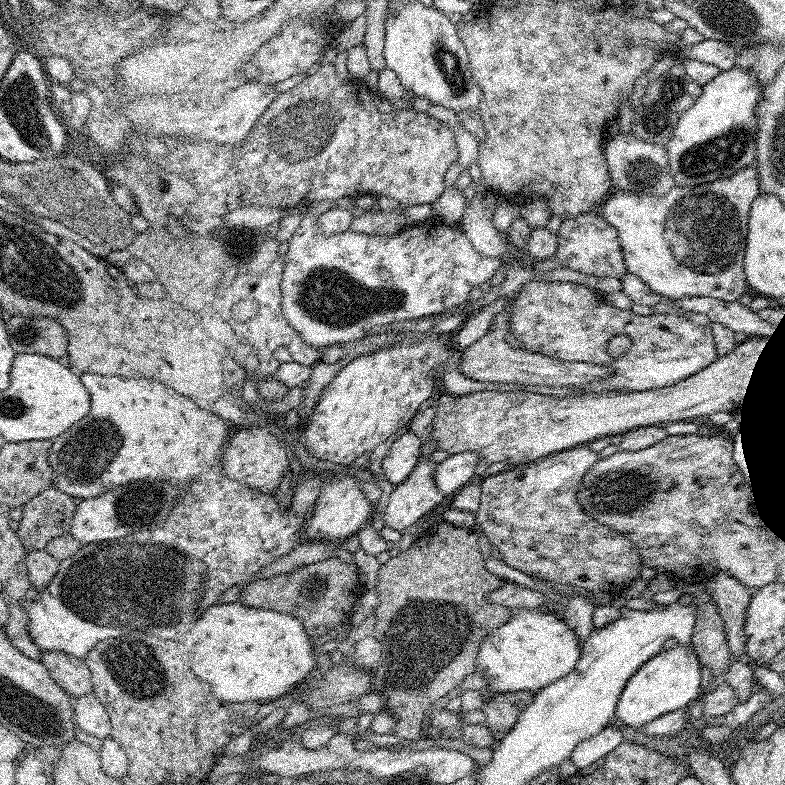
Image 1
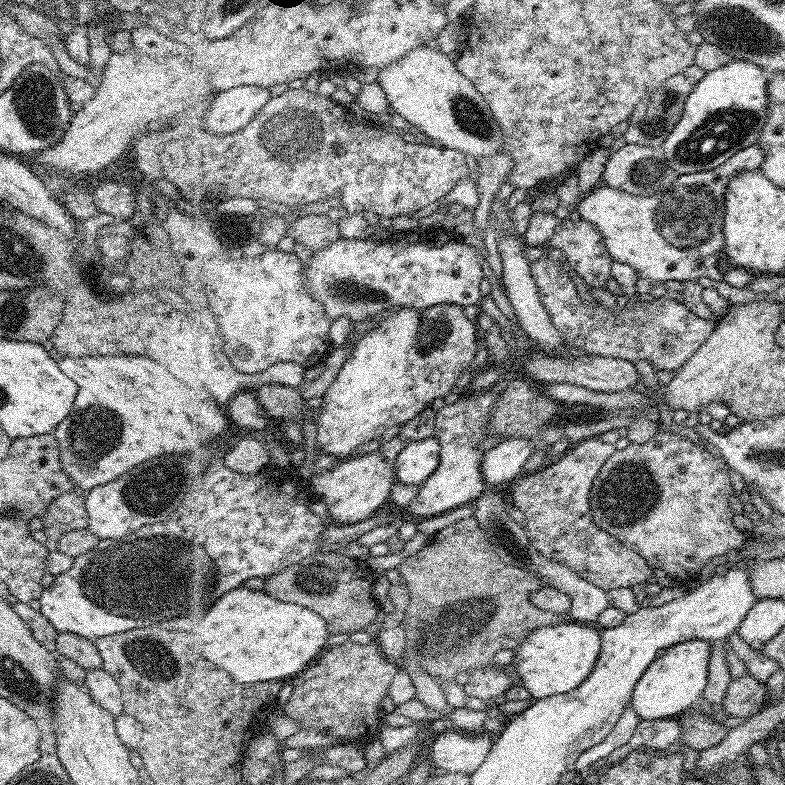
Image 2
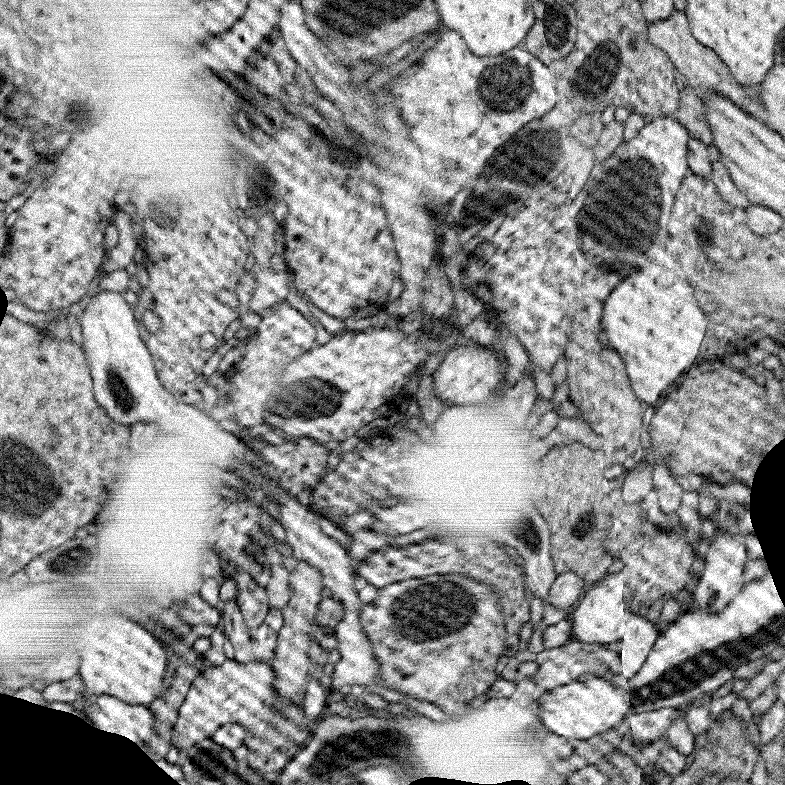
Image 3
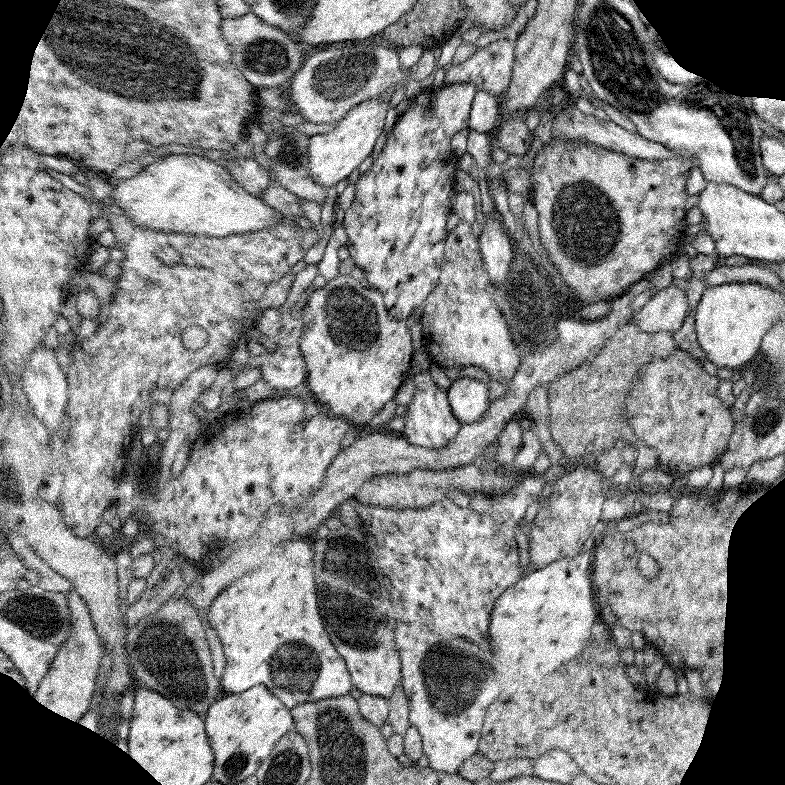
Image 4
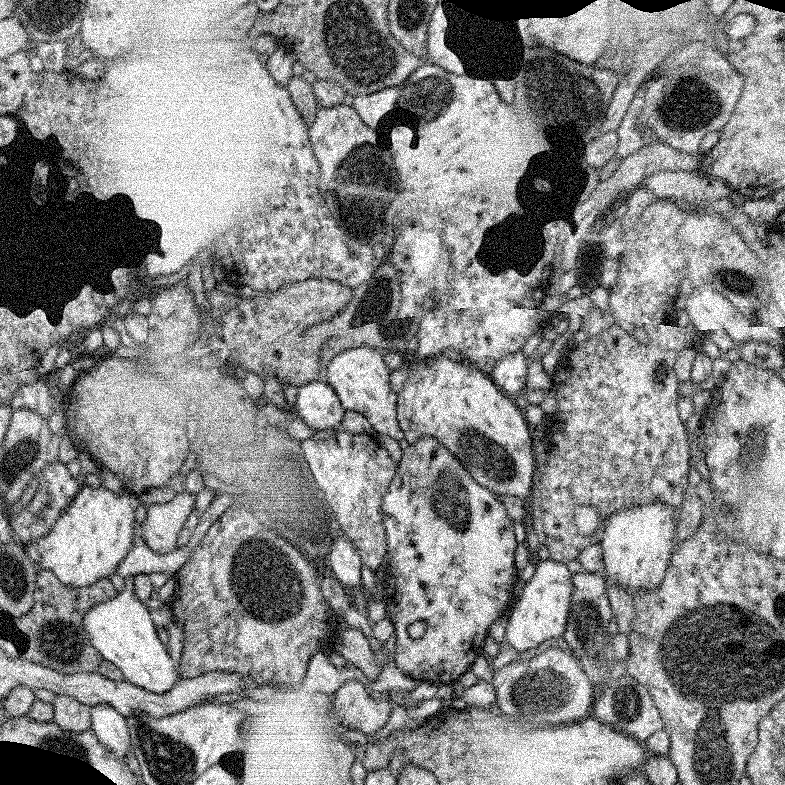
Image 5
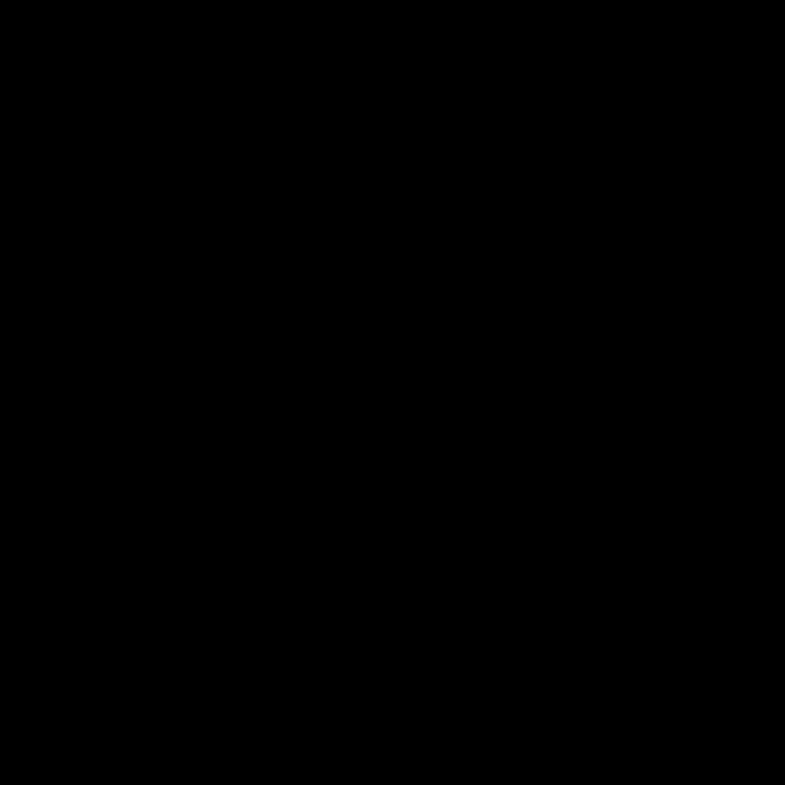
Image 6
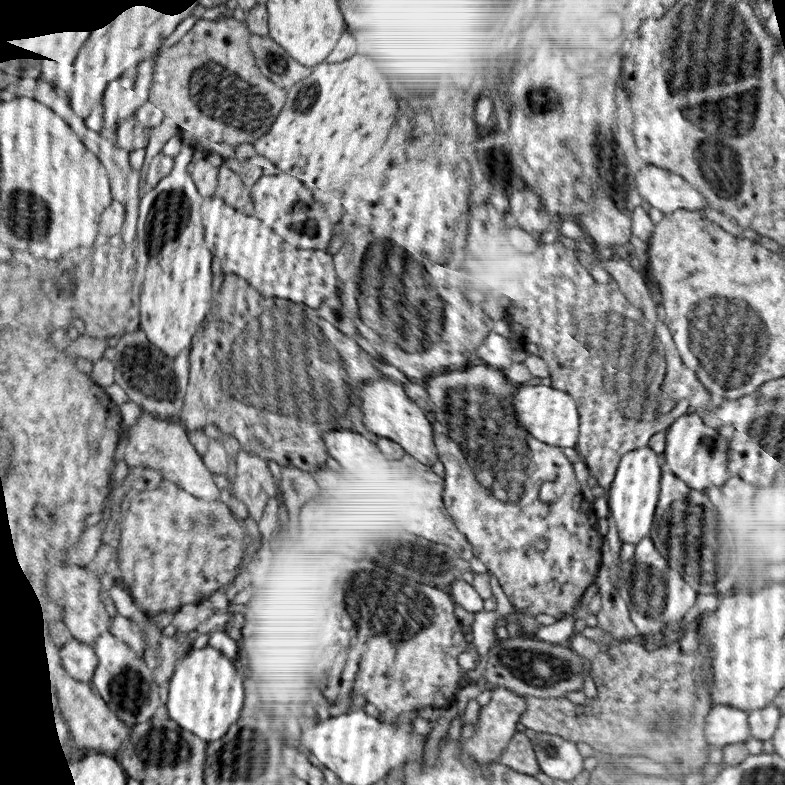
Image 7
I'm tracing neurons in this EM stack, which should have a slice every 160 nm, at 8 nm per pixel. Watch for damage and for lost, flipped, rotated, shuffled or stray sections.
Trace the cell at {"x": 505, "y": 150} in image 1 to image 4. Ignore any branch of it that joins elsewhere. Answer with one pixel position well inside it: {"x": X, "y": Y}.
{"x": 120, "y": 55}

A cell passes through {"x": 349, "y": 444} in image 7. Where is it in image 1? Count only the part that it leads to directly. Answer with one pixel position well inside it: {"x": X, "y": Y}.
{"x": 402, "y": 459}

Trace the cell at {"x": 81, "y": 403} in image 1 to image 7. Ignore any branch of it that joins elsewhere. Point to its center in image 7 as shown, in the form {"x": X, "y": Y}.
{"x": 302, "y": 9}

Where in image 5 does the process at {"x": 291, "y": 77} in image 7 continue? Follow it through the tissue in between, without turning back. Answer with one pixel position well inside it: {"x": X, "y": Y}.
{"x": 409, "y": 8}

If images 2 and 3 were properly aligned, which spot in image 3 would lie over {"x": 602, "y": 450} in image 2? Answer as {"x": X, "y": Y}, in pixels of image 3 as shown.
{"x": 387, "y": 582}

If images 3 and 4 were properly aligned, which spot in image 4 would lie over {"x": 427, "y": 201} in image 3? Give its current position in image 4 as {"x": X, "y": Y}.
{"x": 295, "y": 538}

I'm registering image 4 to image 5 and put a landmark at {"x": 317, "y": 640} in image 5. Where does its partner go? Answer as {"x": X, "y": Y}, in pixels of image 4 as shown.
{"x": 542, "y": 149}

